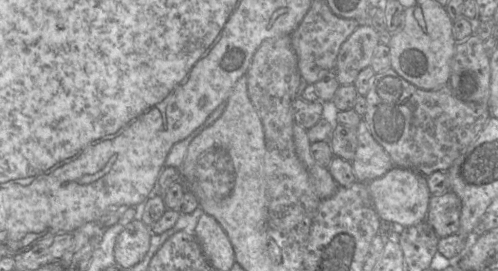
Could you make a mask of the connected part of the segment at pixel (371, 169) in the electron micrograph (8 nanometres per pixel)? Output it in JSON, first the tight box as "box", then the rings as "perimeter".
{"box":[351,119,394,183],"perimeter":[[[363,119],[357,127],[357,148],[351,164],[356,182],[360,183],[380,178],[394,167],[390,156],[373,138]]]}

